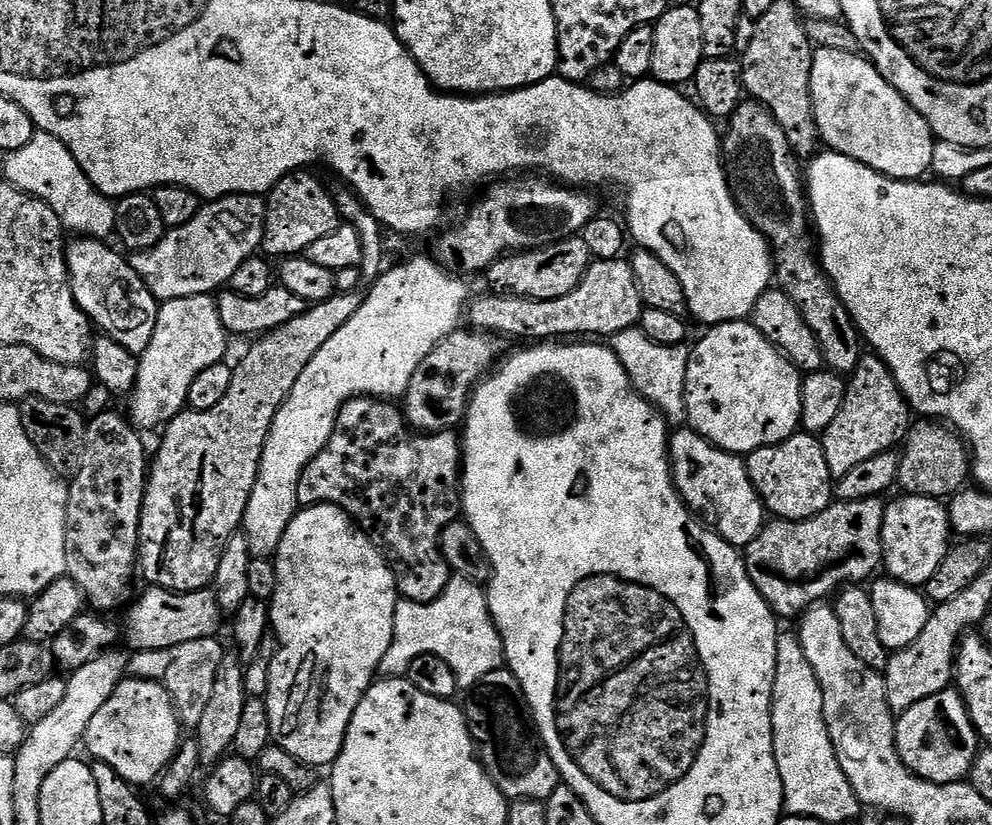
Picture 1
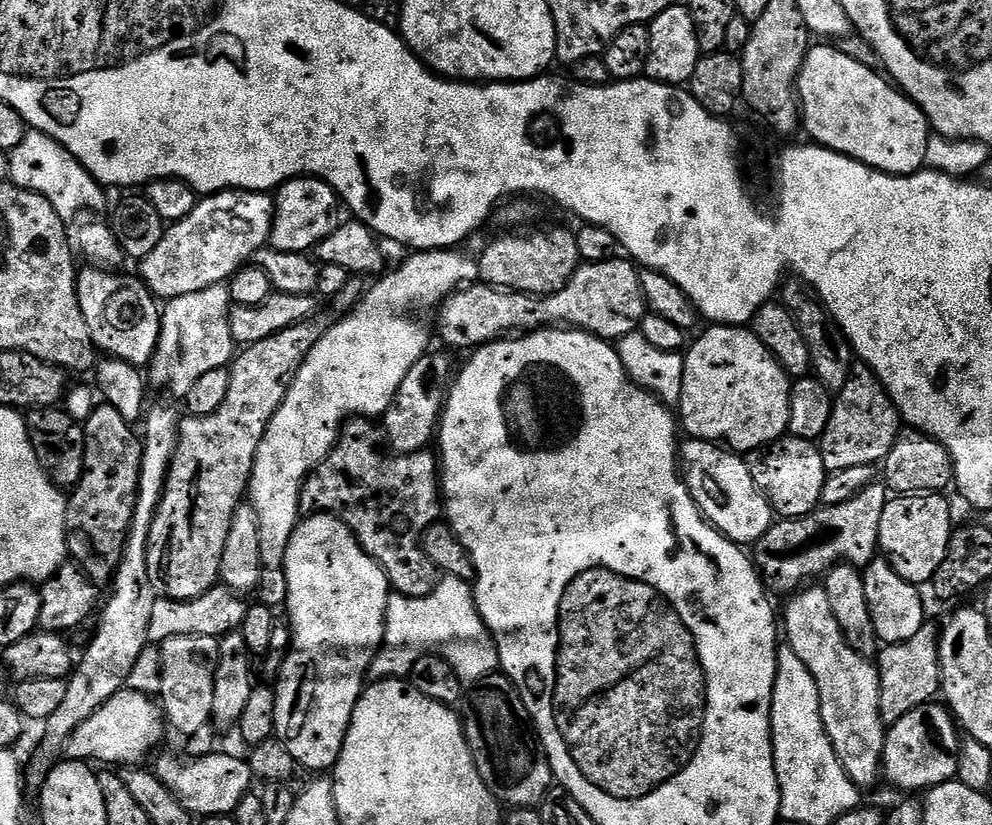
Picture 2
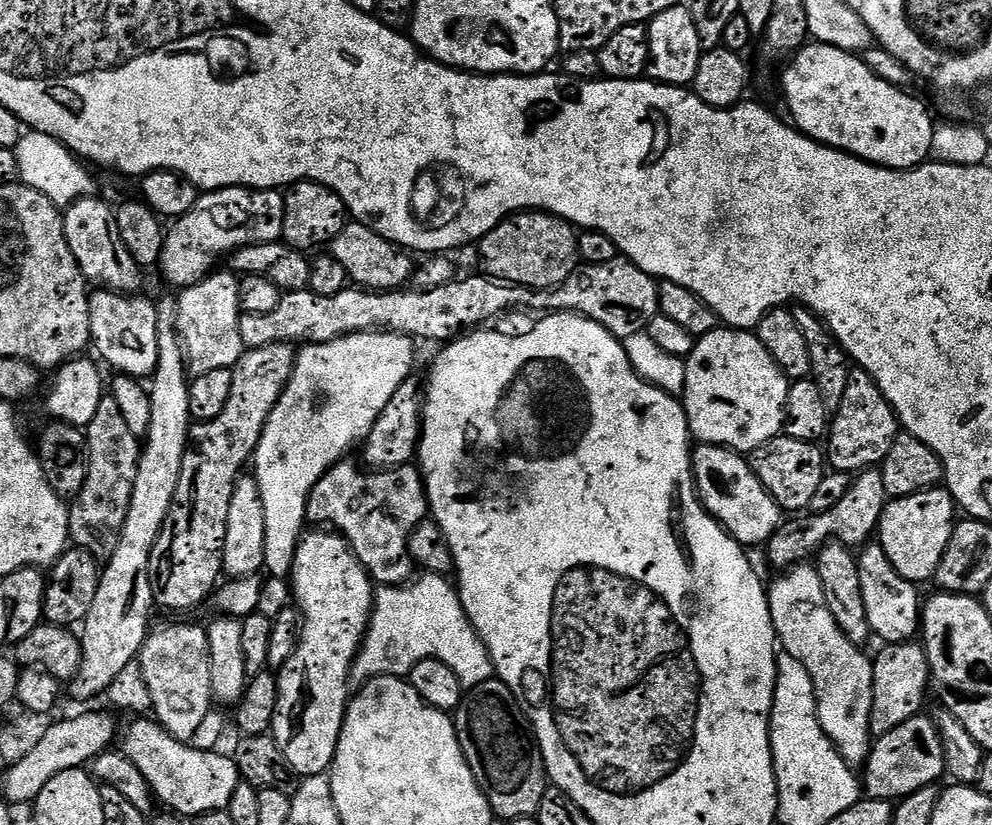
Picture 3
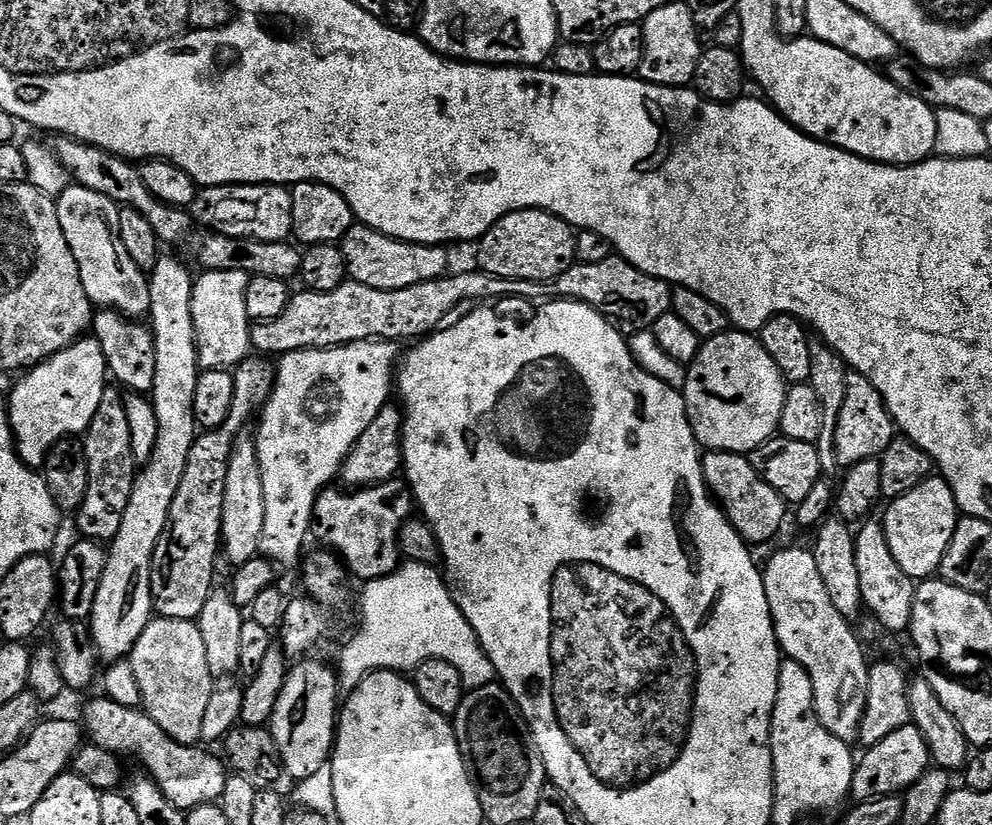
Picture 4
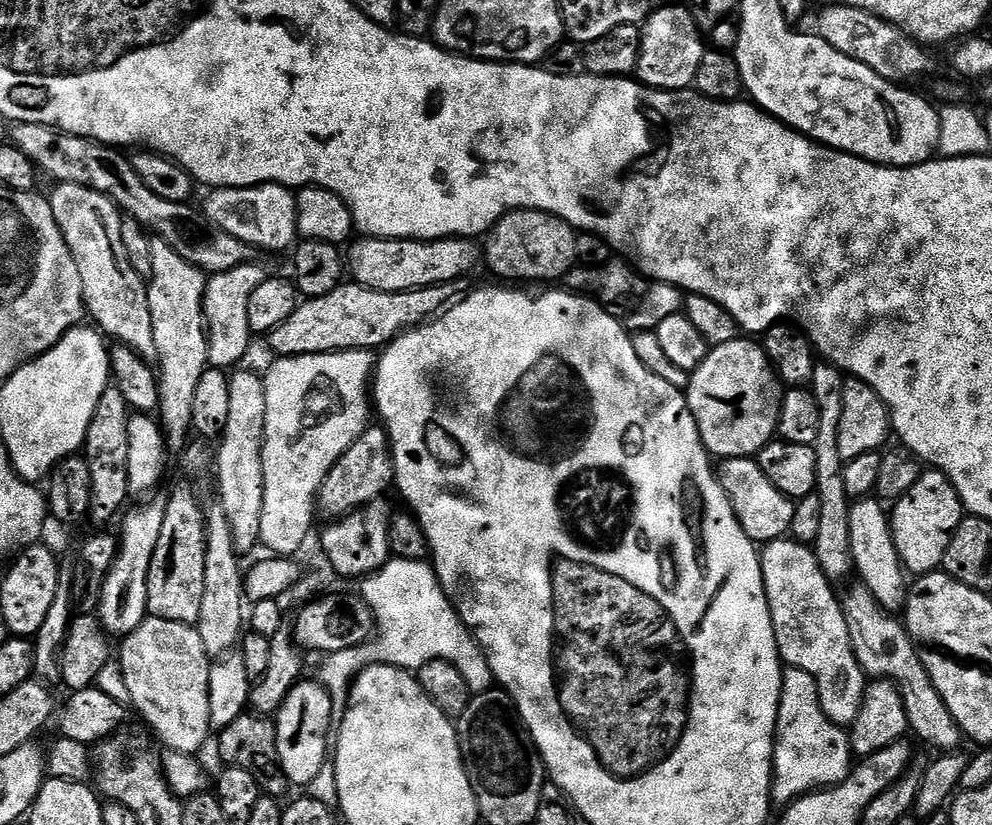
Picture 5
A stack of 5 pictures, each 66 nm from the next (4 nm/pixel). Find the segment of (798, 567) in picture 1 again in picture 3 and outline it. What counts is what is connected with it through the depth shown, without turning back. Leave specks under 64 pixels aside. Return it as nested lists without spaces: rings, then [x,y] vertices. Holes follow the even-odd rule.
[[[879,467],[867,469],[853,479],[850,490],[846,490],[846,498],[834,506],[826,514],[808,514],[803,518],[792,518],[781,523],[773,536],[768,539],[766,551],[768,560],[776,570],[787,570],[798,564],[811,561],[816,553],[829,543],[830,538],[842,538],[849,546],[863,546],[873,539],[879,529],[880,519],[889,501],[886,486],[882,486],[882,474]],[[808,516],[808,517],[807,517]],[[804,519],[805,520],[800,520]],[[857,544],[857,545],[856,545]]]

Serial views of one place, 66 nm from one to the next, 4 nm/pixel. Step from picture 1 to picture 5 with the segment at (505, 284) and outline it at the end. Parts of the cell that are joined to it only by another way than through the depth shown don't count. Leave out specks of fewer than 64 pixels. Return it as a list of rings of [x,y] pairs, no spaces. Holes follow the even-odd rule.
[[[517,208],[515,212],[507,212],[505,216],[499,220],[498,223],[491,228],[490,231],[486,233],[486,239],[482,244],[482,260],[488,263],[488,268],[496,276],[501,276],[501,281],[504,282],[516,282],[512,280],[560,280],[563,281],[567,277],[568,273],[572,271],[574,265],[576,264],[576,259],[574,258],[574,242],[576,241],[578,232],[577,229],[571,228],[565,220],[558,218],[554,214],[549,212],[539,212],[536,208]]]

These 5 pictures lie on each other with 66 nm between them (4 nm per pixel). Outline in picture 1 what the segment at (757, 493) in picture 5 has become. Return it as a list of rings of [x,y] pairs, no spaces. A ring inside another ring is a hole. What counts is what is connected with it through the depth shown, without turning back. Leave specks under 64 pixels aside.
[[[680,426],[670,436],[670,463],[676,491],[707,527],[737,550],[754,542],[766,523],[766,509],[750,482],[747,463],[741,457],[714,447],[691,427]]]

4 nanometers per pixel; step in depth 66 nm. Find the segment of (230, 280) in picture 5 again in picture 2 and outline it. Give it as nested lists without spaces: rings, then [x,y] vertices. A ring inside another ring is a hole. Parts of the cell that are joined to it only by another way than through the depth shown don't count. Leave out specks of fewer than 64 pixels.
[[[224,284],[167,301],[160,317],[160,341],[156,343],[156,353],[150,365],[151,383],[153,380],[156,384],[168,384],[174,395],[187,398],[198,378],[203,378],[210,370],[228,368],[238,348],[230,334],[228,313],[232,305]]]

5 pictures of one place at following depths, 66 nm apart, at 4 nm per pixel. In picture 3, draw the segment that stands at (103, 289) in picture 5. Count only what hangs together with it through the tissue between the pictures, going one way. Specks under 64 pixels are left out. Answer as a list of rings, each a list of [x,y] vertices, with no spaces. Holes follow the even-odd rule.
[[[84,196],[63,209],[66,242],[78,262],[80,273],[89,285],[99,286],[110,292],[139,293],[142,269],[134,262],[134,258],[130,258],[130,250],[126,250],[126,245],[118,234],[113,205],[100,199],[96,196]]]

